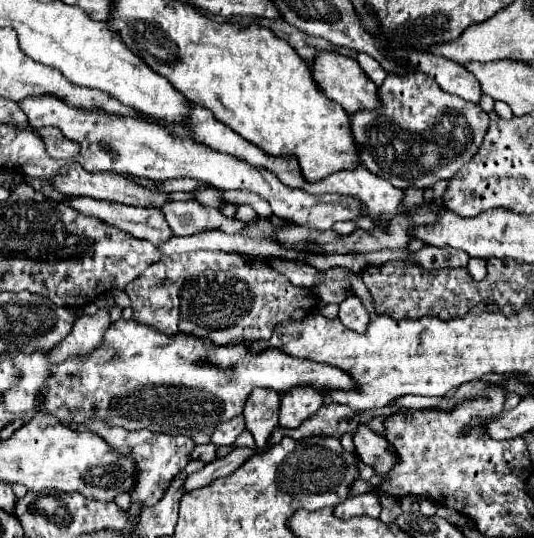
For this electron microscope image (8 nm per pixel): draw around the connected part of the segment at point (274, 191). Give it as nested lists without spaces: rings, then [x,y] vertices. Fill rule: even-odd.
[[[27,97],[19,101],[21,111],[27,115],[31,127],[57,127],[69,141],[81,145],[77,155],[77,163],[83,165],[85,171],[113,171],[113,173],[131,173],[137,177],[147,177],[153,181],[167,181],[175,177],[195,177],[207,181],[219,189],[247,189],[263,199],[267,199],[273,207],[273,213],[281,219],[293,221],[297,225],[305,225],[311,229],[331,229],[337,221],[351,221],[359,217],[361,203],[353,197],[339,195],[311,195],[303,189],[291,189],[283,185],[271,171],[251,167],[249,163],[229,157],[225,153],[217,153],[199,145],[195,141],[181,141],[169,135],[161,125],[147,123],[131,117],[115,117],[105,115],[103,111],[83,111],[65,105],[57,97]]]

